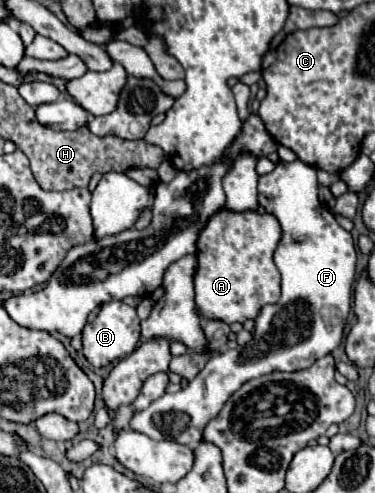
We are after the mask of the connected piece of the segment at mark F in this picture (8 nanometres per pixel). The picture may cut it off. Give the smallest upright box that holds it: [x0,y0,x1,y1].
[131,160,357,448]

